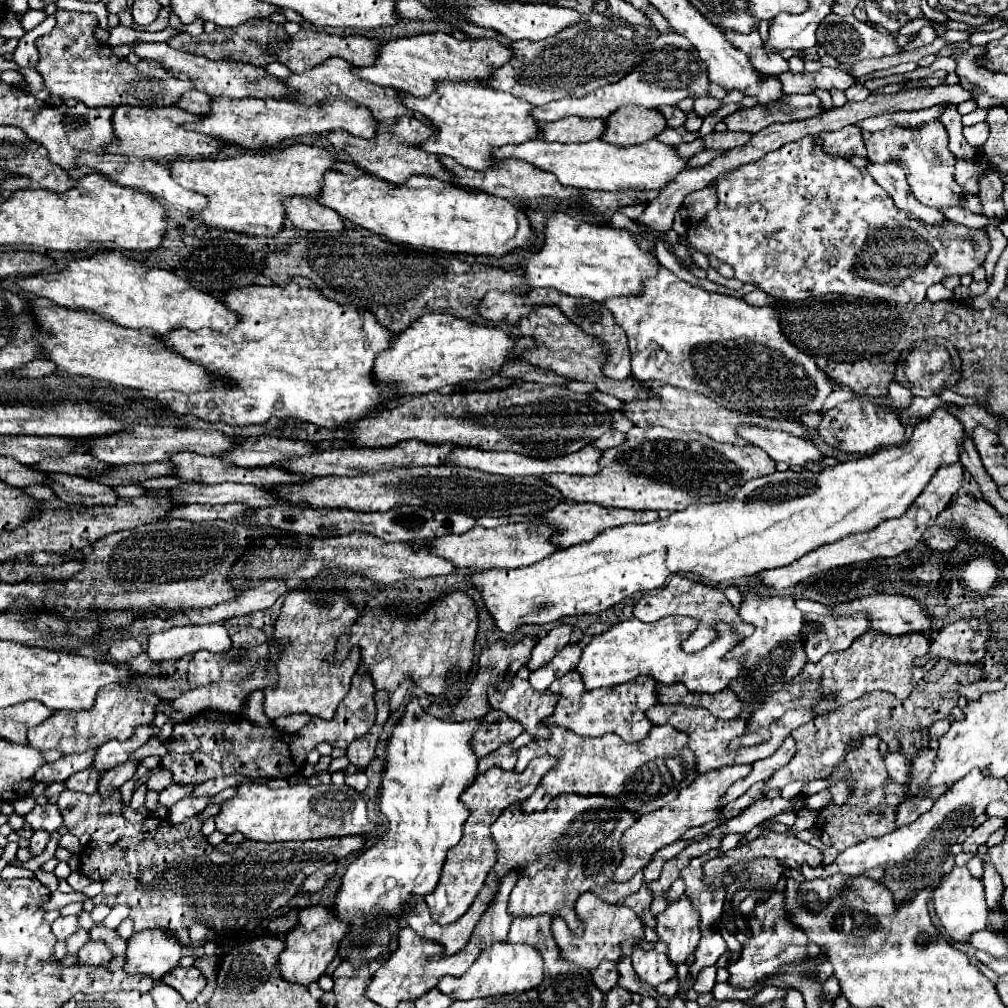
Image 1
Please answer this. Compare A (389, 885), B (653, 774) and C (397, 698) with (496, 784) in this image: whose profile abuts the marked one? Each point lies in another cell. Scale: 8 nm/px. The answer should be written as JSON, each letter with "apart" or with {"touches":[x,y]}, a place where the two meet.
{"A":{"touches":[460,837]},"B":{"touches":[543,776]},"C":"apart"}

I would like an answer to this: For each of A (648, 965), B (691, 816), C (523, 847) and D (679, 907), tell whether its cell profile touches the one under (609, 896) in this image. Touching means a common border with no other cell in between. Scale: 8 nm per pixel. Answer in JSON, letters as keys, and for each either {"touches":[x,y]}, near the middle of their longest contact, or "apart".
{"A":"apart","B":{"touches":[628,879]},"C":{"touches":[600,885]},"D":"apart"}

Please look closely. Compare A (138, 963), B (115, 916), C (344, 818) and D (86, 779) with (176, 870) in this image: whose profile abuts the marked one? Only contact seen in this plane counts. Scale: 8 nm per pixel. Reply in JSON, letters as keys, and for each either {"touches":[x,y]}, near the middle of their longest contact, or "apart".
{"A":{"touches":[166,928]},"B":{"touches":[124,903]},"C":{"touches":[316,839]},"D":{"touches":[81,790]}}

